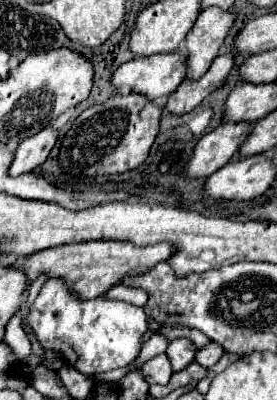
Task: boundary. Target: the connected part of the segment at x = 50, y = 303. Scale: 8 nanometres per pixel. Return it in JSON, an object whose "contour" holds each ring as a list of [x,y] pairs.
{"contour":[[[51,277],[33,301],[27,325],[45,351],[55,349],[69,367],[91,377],[117,367],[127,367],[139,355],[141,337],[147,331],[147,315],[143,307],[117,299],[81,299],[63,279]]]}

